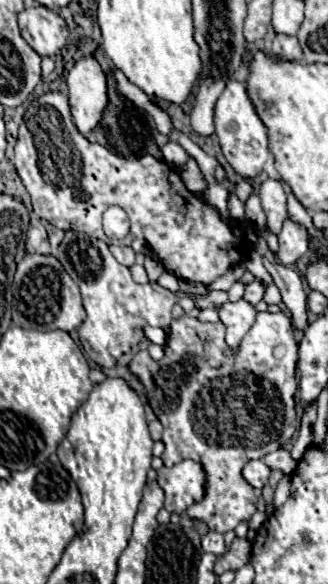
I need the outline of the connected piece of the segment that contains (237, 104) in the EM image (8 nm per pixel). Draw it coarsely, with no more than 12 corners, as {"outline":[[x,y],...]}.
{"outline":[[230,80],[214,124],[228,164],[254,178],[270,158],[268,128]]}

